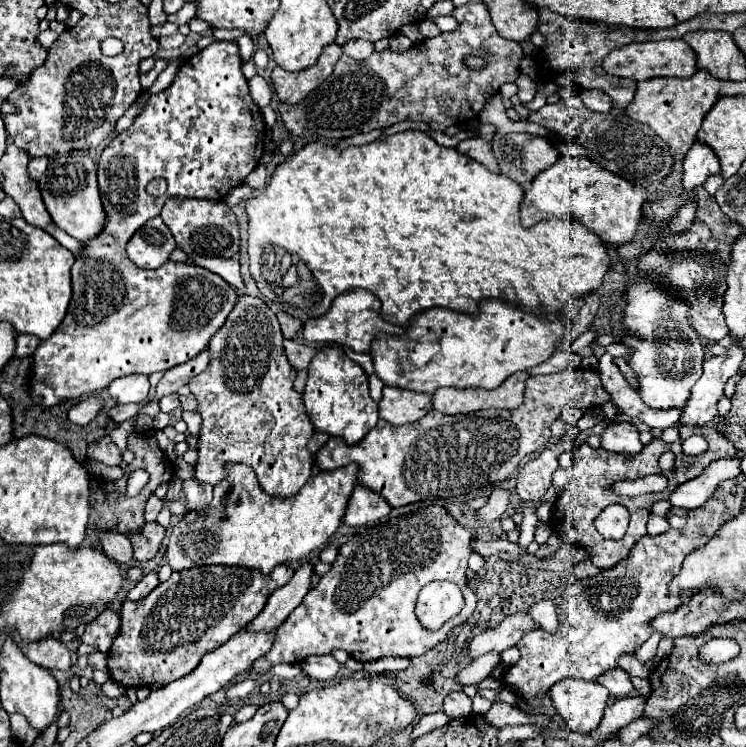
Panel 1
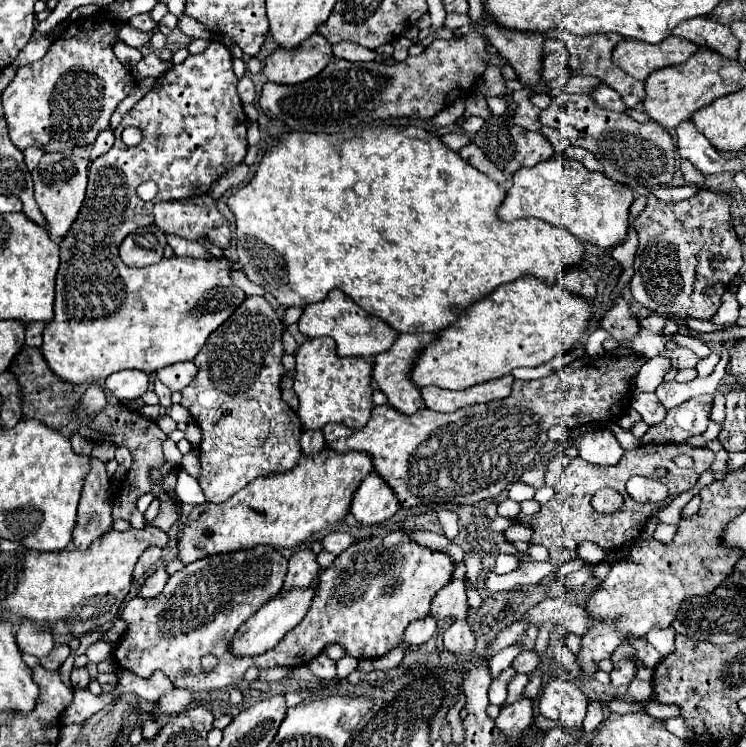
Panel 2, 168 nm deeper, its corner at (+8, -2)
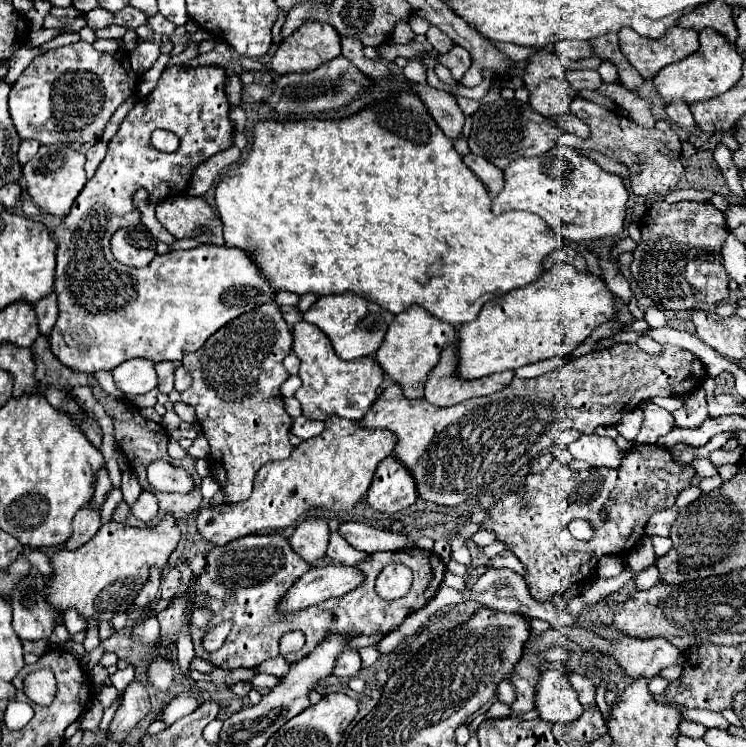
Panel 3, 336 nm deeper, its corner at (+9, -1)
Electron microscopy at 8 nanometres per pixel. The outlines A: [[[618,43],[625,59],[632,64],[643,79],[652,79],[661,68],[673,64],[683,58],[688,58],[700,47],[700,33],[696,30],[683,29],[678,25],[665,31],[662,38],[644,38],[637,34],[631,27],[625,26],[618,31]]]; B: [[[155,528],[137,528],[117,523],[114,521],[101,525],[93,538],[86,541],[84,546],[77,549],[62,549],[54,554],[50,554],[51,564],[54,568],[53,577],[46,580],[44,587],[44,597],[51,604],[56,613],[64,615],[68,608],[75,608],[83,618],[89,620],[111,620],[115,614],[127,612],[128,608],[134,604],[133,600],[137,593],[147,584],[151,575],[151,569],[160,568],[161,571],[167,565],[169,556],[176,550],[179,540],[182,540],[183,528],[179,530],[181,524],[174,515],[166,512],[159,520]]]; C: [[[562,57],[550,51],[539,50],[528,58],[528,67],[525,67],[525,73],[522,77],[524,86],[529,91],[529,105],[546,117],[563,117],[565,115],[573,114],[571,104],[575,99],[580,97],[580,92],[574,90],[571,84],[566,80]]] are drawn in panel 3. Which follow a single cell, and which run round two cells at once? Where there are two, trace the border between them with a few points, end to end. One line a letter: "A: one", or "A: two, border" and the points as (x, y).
A: one
B: one
C: one

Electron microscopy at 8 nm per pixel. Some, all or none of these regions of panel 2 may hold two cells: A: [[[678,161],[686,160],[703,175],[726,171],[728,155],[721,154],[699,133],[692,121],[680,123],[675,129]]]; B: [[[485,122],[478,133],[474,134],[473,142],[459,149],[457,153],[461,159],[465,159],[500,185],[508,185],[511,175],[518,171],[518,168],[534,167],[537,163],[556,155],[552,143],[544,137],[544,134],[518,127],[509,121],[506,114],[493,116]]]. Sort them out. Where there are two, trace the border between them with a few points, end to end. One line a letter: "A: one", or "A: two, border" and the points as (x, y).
A: one
B: two, border (473, 141), (491, 160), (509, 178)

